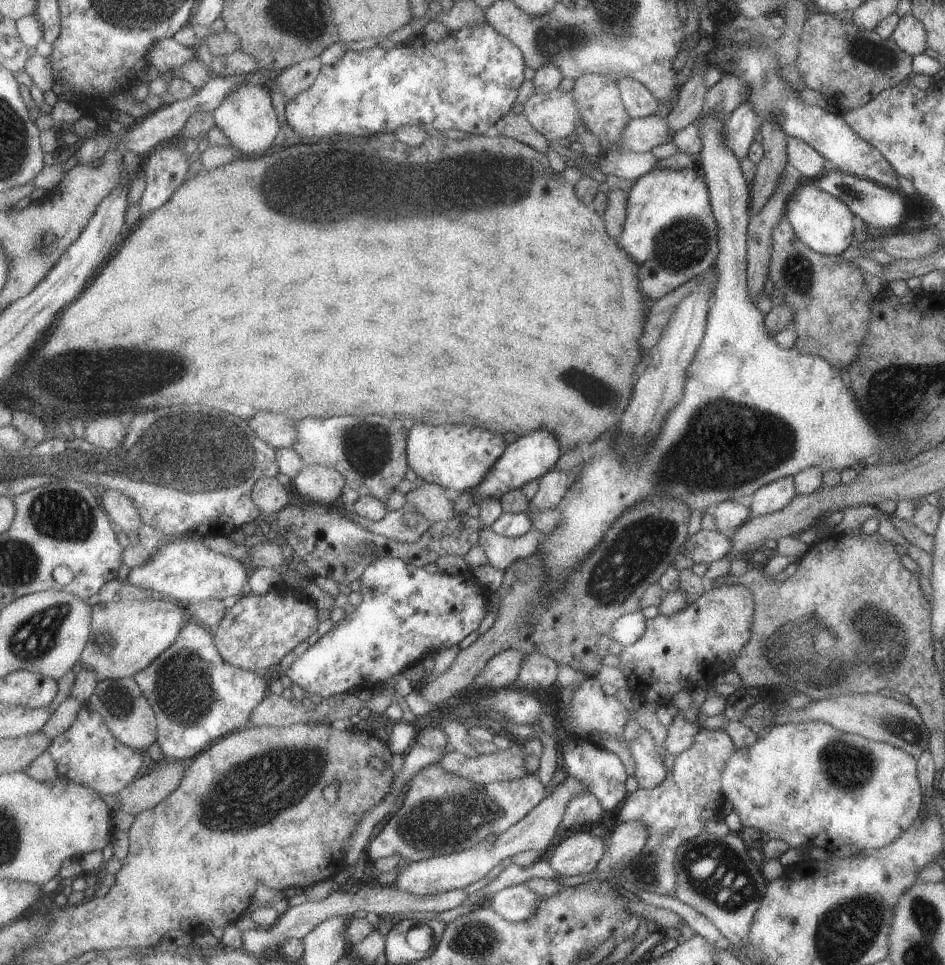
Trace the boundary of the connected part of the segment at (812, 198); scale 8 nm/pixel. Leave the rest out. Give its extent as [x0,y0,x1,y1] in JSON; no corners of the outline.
[785,180,855,255]

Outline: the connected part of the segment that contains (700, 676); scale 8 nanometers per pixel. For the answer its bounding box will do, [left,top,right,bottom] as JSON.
[618,585,755,708]

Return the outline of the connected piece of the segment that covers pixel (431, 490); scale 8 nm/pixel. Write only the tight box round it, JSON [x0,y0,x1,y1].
[407,482,458,523]

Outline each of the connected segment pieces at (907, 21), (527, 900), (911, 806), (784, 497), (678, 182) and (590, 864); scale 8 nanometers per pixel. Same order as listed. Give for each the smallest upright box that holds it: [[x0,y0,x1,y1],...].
[[891,13,928,57],[488,883,543,923],[720,721,923,855],[747,476,796,517],[618,167,719,302],[549,832,604,877]]

